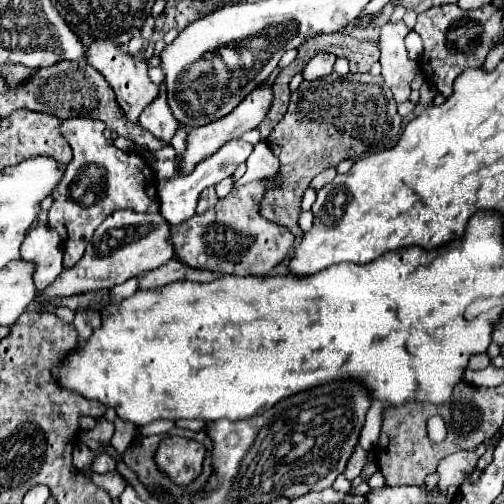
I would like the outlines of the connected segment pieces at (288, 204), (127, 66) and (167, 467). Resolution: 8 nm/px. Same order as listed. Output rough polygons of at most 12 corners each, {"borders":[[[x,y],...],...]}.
{"borders":[[[381,76],[303,80],[267,138],[281,162],[261,216],[297,224],[341,160],[399,142]],[[91,38],[85,62],[117,94],[129,122],[137,122],[157,84],[143,56],[115,42]],[[165,438],[155,456],[175,484],[191,484],[203,466],[199,442]]]}

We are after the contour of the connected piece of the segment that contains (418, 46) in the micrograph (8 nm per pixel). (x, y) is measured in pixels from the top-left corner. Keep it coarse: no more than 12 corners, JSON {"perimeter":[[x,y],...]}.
{"perimeter":[[411,32],[405,38],[405,46],[411,60],[421,58],[421,36]]}

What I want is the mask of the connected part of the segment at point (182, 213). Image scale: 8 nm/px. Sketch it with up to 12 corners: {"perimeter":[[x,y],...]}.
{"perimeter":[[231,140],[193,172],[161,180],[161,214],[179,224],[199,194],[233,176],[253,144]]}

